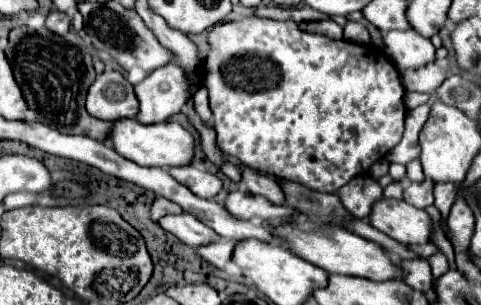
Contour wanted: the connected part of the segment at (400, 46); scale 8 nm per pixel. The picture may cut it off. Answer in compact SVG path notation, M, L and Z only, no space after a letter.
M392 30L384 36L386 56L398 70L406 68L424 68L424 64L432 64L436 60L436 48L432 42L414 30Z

